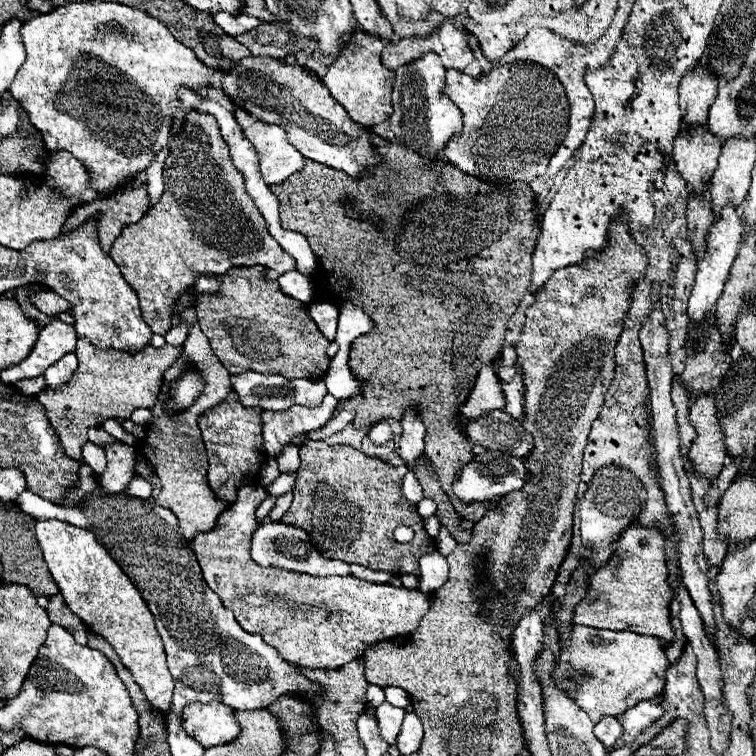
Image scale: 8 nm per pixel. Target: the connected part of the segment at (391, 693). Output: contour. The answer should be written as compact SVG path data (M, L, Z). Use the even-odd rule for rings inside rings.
M391 686L391 688L385 688L385 700L387 700L389 704L401 706L401 708L407 708L407 706L411 704L411 700L409 700L409 694L407 694L405 690L401 690L401 688L395 688L395 686Z

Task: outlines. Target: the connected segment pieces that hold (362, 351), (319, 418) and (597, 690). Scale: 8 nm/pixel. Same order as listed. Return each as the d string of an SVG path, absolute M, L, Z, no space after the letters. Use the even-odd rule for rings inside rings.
M395 142L375 146L375 152L381 156L381 162L375 168L369 168L369 172L361 174L359 178L353 178L353 176L349 176L349 174L345 174L341 170L335 170L335 168L329 168L325 164L319 164L319 162L313 162L313 160L305 160L301 172L295 172L293 178L289 178L289 180L285 180L281 184L269 186L269 190L279 198L281 226L285 230L295 230L295 232L303 234L309 240L309 244L311 244L311 248L313 248L313 252L317 256L317 266L319 268L313 274L315 300L317 302L331 302L335 306L341 306L345 302L353 302L353 304L361 306L361 310L365 314L369 314L371 320L375 322L375 330L369 332L369 334L365 334L365 336L359 336L353 342L353 346L351 346L351 368L353 368L353 374L359 376L359 378L363 378L367 382L367 390L363 394L363 402L361 402L359 412L357 412L357 416L353 420L355 428L363 428L367 424L373 424L377 420L387 420L387 418L399 420L403 410L407 410L407 408L419 408L421 410L423 424L427 428L425 454L433 462L433 468L435 468L435 472L439 476L441 488L447 492L447 496L451 498L451 502L453 502L453 506L455 506L455 510L457 510L457 514L461 518L471 520L471 522L477 522L477 520L481 520L485 516L485 512L489 508L495 506L495 502L463 504L451 492L451 484L455 482L459 468L473 458L473 454L471 454L473 444L469 444L467 438L465 438L465 434L461 434L461 428L457 428L461 424L457 406L461 402L465 402L465 398L469 396L479 368L483 364L493 362L501 354L501 346L503 346L503 340L505 340L507 322L513 316L513 312L517 310L517 304L521 302L525 290L529 288L529 282L531 282L531 254L533 254L533 248L535 248L535 242L537 242L537 236L539 236L539 222L535 220L535 214L533 214L533 208L535 208L533 190L525 182L513 182L513 184L483 182L479 178L473 178L473 176L461 172L457 166L449 164L447 160L441 160L441 162L429 162L427 160L425 162L413 150L409 150L409 148L401 146L401 144L395 144ZM347 206L351 206L359 214L359 218L353 218L351 216L351 208L347 212ZM371 214L375 218L379 218L379 224L375 224L371 218L365 218L365 216L371 216ZM331 276L335 276L335 284L329 282Z
M331 394L325 396L325 400L315 408L303 408L303 406L291 406L287 410L261 412L261 424L263 424L263 440L265 450L269 456L279 456L285 444L289 444L297 434L305 434L309 430L317 430L325 426L337 408L339 400Z
M573 626L569 648L561 648L559 660L553 664L553 682L567 696L573 696L577 706L583 708L595 724L605 714L621 716L637 702L659 696L665 684L667 664L663 642L653 636Z

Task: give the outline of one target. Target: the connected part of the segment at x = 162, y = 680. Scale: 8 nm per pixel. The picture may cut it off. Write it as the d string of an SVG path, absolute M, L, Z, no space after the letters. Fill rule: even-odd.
M39 520L35 534L43 550L43 558L63 594L67 606L87 624L93 634L103 636L119 654L121 662L131 670L135 682L145 692L149 704L165 714L171 704L175 680L165 662L161 636L145 600L119 564L97 542L95 534L61 520Z

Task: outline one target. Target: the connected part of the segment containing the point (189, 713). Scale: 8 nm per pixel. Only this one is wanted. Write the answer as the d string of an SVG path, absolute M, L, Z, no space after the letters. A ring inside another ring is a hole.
M211 700L209 704L187 704L181 718L183 730L201 742L203 748L227 744L239 734L235 710L217 700Z

